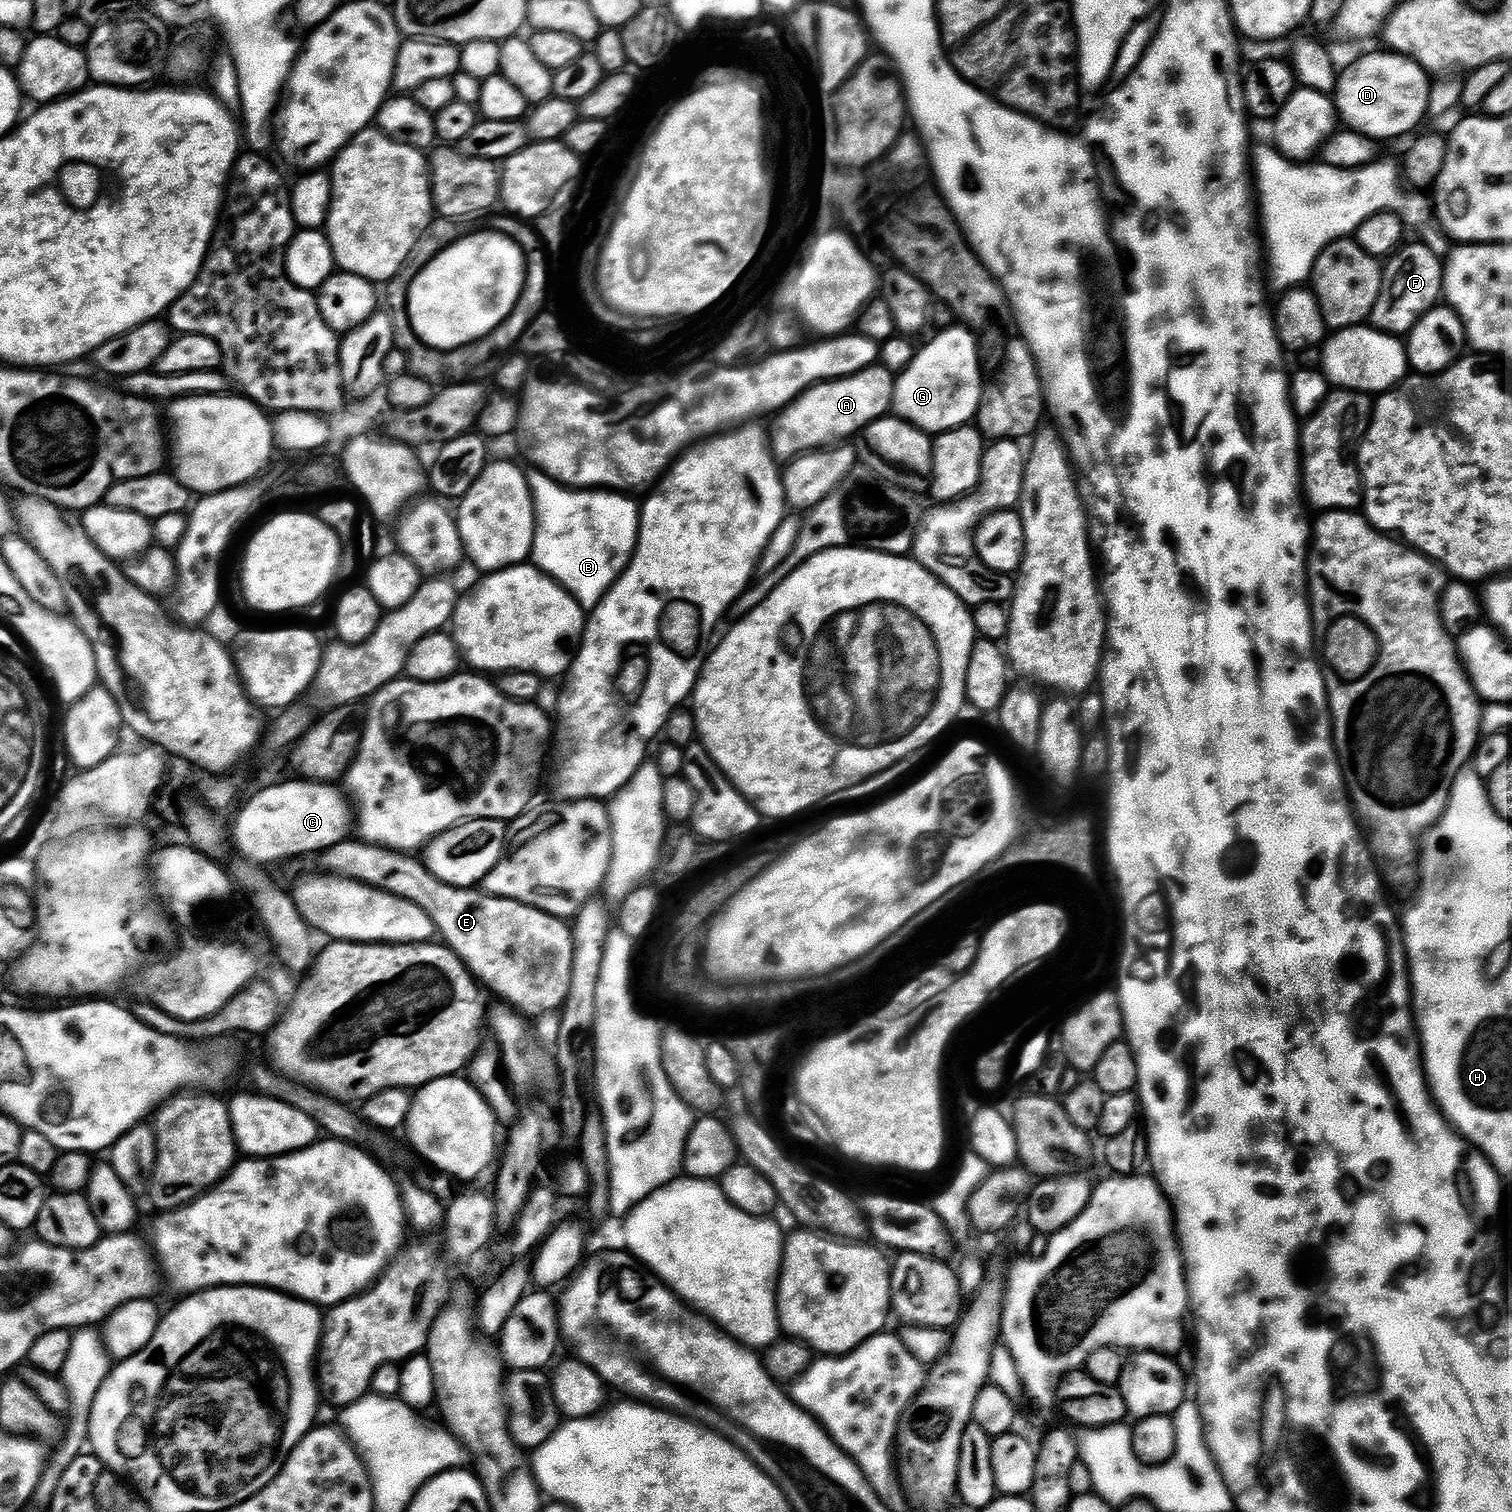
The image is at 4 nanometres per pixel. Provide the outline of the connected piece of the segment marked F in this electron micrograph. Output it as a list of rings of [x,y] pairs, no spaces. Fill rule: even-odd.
[[[1411,242],[1405,243],[1403,247],[1392,253],[1390,259],[1383,265],[1384,277],[1382,278],[1382,290],[1378,294],[1378,302],[1374,302],[1374,310],[1370,317],[1371,327],[1377,328],[1380,332],[1386,332],[1389,336],[1394,336],[1397,338],[1407,337],[1408,333],[1414,330],[1414,326],[1421,318],[1426,315],[1426,313],[1434,307],[1437,307],[1441,303],[1442,297],[1444,295],[1444,265],[1445,261],[1440,260],[1441,253],[1435,248],[1429,248],[1427,244],[1423,242],[1417,242],[1417,244],[1411,244]]]

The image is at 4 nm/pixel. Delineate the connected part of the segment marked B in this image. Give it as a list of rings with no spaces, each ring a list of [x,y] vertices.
[[[532,470],[527,473],[528,485],[532,491],[532,504],[536,508],[536,537],[532,543],[531,559],[534,561],[535,567],[541,572],[552,577],[557,584],[561,584],[580,603],[580,607],[585,610],[597,608],[604,600],[604,595],[610,591],[612,585],[619,580],[620,576],[628,568],[628,564],[632,560],[633,554],[636,552],[636,540],[640,536],[640,508],[631,500],[633,498],[628,494],[621,494],[619,491],[613,490],[579,490],[580,492],[571,492],[571,487],[559,484],[557,480],[551,480],[548,475],[539,470]]]

